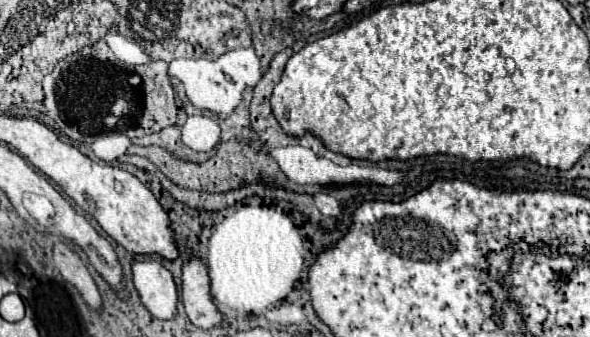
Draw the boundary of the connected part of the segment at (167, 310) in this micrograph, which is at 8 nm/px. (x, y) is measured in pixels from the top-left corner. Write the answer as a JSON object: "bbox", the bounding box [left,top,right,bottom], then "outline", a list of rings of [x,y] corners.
{"bbox":[133,261,177,319],"outline":[[[135,261],[133,283],[147,311],[157,319],[175,319],[177,315],[177,285],[173,275],[159,261]]]}

